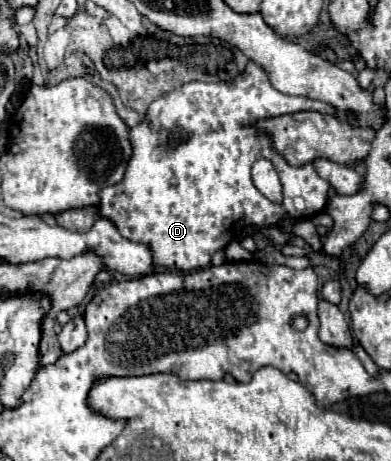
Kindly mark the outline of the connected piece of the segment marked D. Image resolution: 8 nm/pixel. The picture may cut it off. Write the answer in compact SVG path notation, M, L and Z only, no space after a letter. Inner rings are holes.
M249 61L245 71L229 83L193 81L171 93L161 95L149 105L145 119L135 129L131 129L133 155L127 165L125 181L101 189L101 215L111 219L123 237L151 245L155 267L169 267L179 271L207 267L211 263L213 253L217 249L223 249L231 241L233 227L239 229L251 223L275 225L283 217L283 213L289 213L291 217L313 217L315 213L323 211L327 203L329 183L317 175L311 163L303 167L291 167L271 147L269 137L261 129L251 127L255 121L263 117L277 117L295 111L319 111L335 115L335 111L327 111L327 103L323 101L291 97L277 91L269 83L269 75L253 61ZM257 157L269 159L275 171L279 173L283 185L281 205L265 199L265 195L253 185L249 173Z

